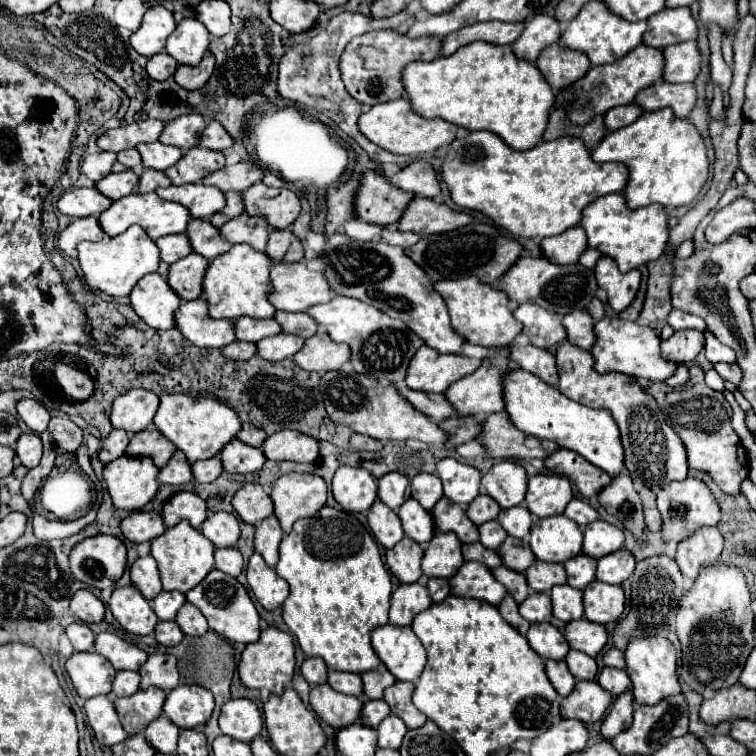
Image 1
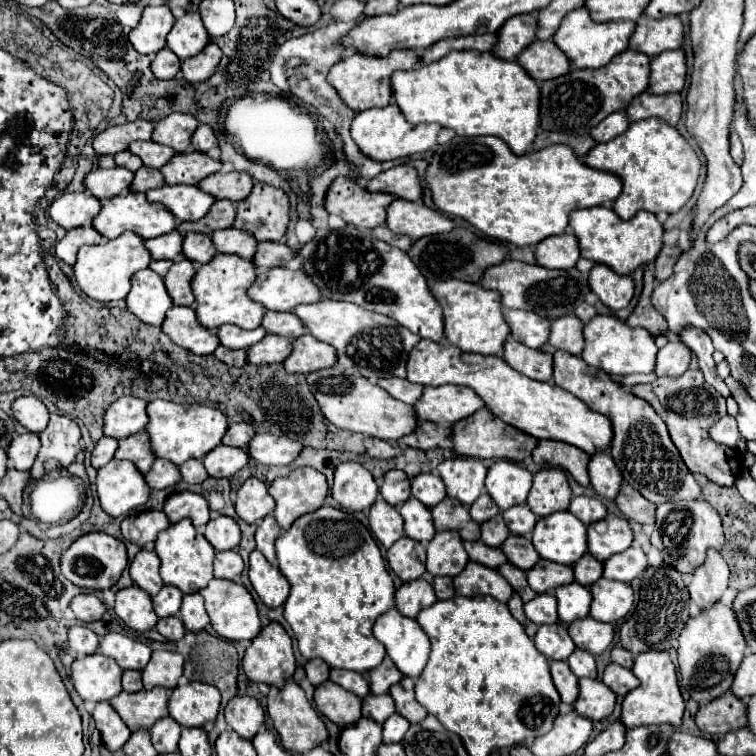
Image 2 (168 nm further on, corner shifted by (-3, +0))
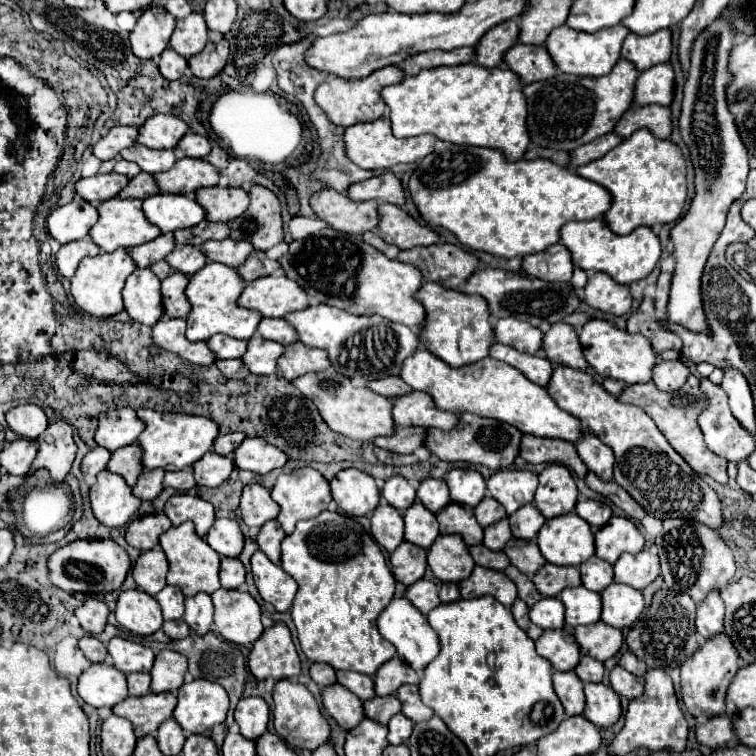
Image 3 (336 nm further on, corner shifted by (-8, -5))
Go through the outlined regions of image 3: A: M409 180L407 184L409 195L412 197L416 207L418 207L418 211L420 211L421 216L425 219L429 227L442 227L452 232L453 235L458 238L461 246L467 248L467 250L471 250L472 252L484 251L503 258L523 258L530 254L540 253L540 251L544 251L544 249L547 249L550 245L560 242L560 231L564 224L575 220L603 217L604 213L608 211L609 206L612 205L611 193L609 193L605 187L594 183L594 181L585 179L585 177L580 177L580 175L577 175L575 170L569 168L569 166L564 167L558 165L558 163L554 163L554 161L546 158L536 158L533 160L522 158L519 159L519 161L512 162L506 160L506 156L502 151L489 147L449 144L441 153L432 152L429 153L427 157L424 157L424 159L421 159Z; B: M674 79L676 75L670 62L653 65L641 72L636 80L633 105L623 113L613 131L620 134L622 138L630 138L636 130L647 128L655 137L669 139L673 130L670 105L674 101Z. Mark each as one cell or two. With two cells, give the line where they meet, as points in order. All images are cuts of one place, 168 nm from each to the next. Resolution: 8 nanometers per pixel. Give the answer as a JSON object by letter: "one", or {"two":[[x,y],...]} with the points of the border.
{"A":"one","B":{"two":[[633,104],[656,103],[669,106]]}}

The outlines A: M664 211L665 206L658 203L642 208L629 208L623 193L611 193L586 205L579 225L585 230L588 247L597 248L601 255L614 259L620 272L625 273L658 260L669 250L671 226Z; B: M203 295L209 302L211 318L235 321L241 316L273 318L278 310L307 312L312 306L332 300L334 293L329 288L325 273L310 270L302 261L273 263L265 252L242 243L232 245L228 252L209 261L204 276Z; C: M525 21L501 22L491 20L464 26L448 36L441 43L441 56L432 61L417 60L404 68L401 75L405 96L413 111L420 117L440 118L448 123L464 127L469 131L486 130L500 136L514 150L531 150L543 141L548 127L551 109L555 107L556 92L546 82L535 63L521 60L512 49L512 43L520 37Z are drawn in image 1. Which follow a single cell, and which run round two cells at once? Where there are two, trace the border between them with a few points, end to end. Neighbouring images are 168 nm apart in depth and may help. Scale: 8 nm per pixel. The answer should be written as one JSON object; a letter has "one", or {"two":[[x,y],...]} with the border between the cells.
{"A":"one","B":{"two":[[272,262],[268,269],[270,288],[268,301],[277,310]]},"C":{"two":[[510,45],[508,43],[498,44],[476,40],[459,47],[450,55],[441,55]]}}

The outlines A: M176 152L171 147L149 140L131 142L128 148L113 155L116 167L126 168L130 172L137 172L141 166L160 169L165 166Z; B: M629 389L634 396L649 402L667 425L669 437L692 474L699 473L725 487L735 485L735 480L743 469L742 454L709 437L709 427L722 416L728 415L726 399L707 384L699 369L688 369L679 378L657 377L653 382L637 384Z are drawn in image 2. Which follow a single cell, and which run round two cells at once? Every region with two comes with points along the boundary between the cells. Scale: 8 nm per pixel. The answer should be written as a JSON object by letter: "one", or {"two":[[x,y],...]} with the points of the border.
{"A":{"two":[[126,149],[134,153],[144,165]]},"B":"one"}

